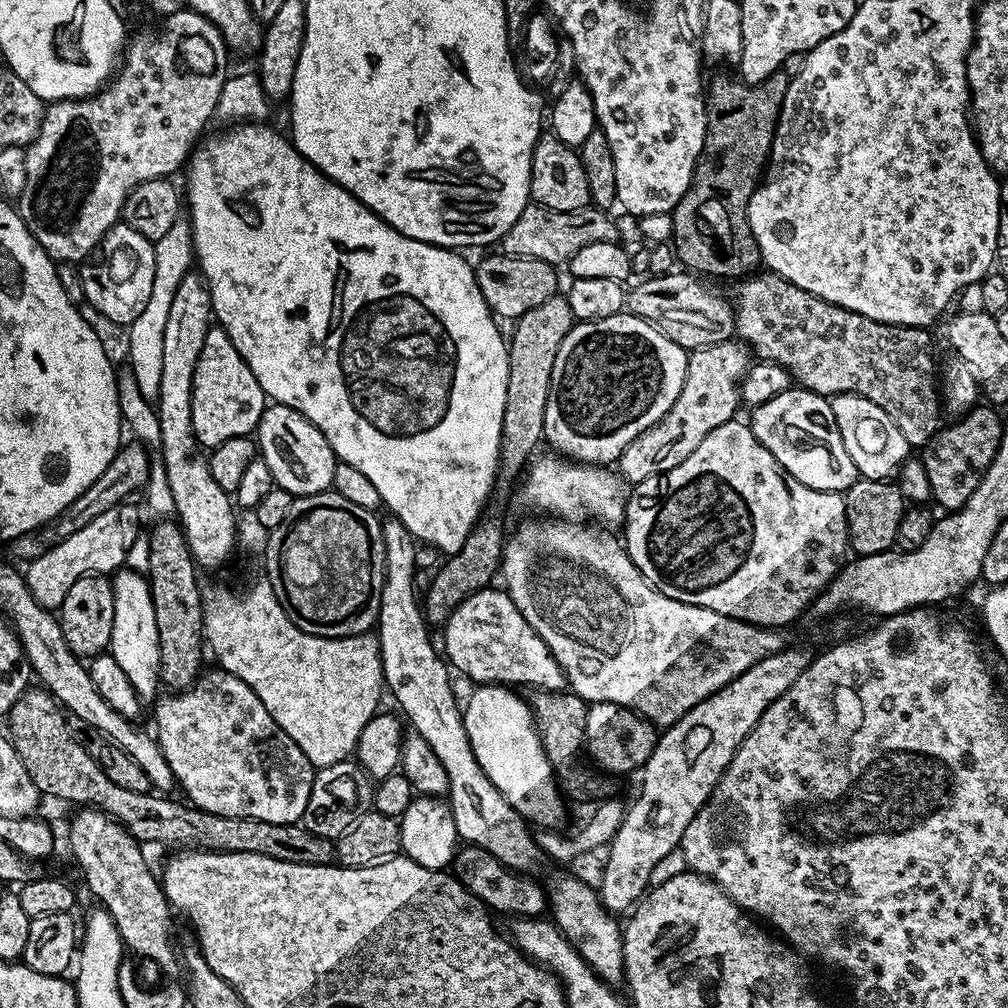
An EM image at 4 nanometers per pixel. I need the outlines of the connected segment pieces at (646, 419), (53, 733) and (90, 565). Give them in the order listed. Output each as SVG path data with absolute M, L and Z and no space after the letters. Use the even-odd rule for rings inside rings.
M625 310L610 318L573 323L570 334L562 338L558 358L554 358L554 374L550 378L550 398L546 398L544 440L552 443L557 453L580 462L608 466L619 461L622 450L646 429L654 427L674 406L682 394L689 353L670 342L650 322Z
M32 686L14 702L6 723L7 735L22 760L34 786L45 797L69 800L75 806L99 808L119 824L123 824L141 845L170 844L182 850L206 852L241 852L242 854L266 854L266 858L278 858L282 862L299 864L331 864L336 860L335 843L322 834L310 834L303 823L279 824L262 822L254 818L230 818L204 812L201 808L167 800L167 795L155 791L135 792L114 786L110 778L86 754L68 729L69 717L54 697L43 687ZM156 795L156 796L155 796ZM188 807L188 808L187 808Z
M132 502L115 504L110 510L98 514L94 522L82 526L82 530L74 530L70 538L62 538L62 542L46 550L46 554L27 561L24 581L28 584L30 594L34 594L36 601L44 608L59 609L66 598L66 590L70 590L70 586L74 586L78 578L112 574L125 567L124 559L130 550L130 545L141 532L140 512Z

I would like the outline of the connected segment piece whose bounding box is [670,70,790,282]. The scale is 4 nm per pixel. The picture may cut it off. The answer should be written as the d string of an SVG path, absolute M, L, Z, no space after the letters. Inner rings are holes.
M776 72L761 84L746 84L735 75L716 76L712 85L707 85L708 125L704 145L690 186L670 213L670 243L677 261L693 274L704 278L725 276L736 282L761 267L758 242L748 225L748 203L772 154L776 123L790 79L786 73ZM720 244L728 252L720 252Z

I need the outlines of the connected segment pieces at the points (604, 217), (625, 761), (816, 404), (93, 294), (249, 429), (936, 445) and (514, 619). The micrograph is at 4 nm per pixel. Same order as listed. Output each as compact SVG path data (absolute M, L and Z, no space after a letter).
M528 203L518 214L518 222L506 230L506 234L498 242L503 255L518 258L534 258L553 266L567 265L582 246L590 246L590 242L617 242L621 239L616 224L603 208L589 206L582 210L550 210L541 204Z
M602 702L591 705L586 714L586 730L584 731L584 747L586 756L593 760L597 769L608 774L616 772L632 772L643 769L644 763L654 750L658 732L653 725L631 707L623 704Z
M790 386L782 394L770 398L770 402L762 402L751 409L750 427L758 442L774 454L788 476L798 478L802 486L810 486L810 490L823 492L847 492L853 482L858 479L858 473L850 454L846 454L846 446L842 446L842 434L838 434L831 403L817 392L809 392L806 388Z
M117 222L105 236L100 240L98 257L100 261L92 268L92 280L84 280L85 298L87 307L97 308L108 320L113 320L116 324L127 326L142 314L147 300L150 298L150 286L154 286L154 243L151 240L142 238L138 230L134 230L130 225Z
M219 326L208 329L202 354L198 354L198 366L194 366L192 387L192 425L196 443L201 449L211 450L222 446L229 438L252 436L266 407L266 397L254 370L246 366L242 354L238 354L230 334Z
M977 406L963 416L953 419L953 424L945 423L940 431L932 437L929 444L925 444L922 449L922 459L926 466L926 478L930 478L930 490L932 491L932 500L940 503L944 510L955 510L961 508L974 494L978 482L982 482L984 471L990 466L994 454L1000 445L1000 439L1005 432L1005 425L1000 425L1000 416L995 407Z
M489 586L483 588L482 591L476 592L473 596L467 596L461 604L454 609L451 614L448 615L448 619L442 628L442 633L444 633L444 648L442 644L442 652L446 657L447 663L451 665L457 673L461 672L464 676L469 676L473 681L473 685L479 686L482 684L502 684L505 686L520 686L516 684L533 684L531 687L536 690L543 690L546 692L559 692L565 687L566 681L564 678L564 671L560 663L554 658L554 654L546 646L546 642L543 638L535 632L530 626L530 622L526 622L526 618L522 618L522 614L518 610L518 606L514 606L514 602L508 597L507 591L501 590L499 587Z

